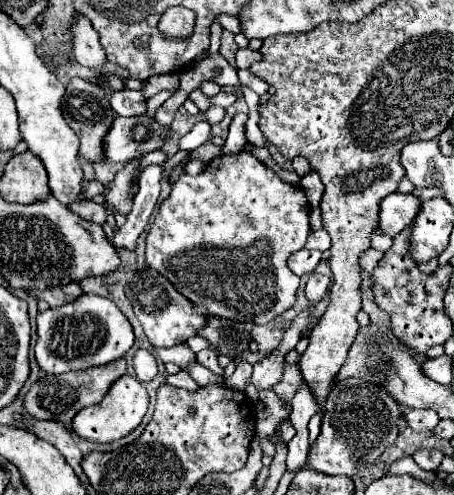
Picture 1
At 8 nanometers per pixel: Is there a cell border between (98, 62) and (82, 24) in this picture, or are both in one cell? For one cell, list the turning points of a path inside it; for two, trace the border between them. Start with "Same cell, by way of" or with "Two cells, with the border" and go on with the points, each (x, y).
Same cell, by way of (85, 52)

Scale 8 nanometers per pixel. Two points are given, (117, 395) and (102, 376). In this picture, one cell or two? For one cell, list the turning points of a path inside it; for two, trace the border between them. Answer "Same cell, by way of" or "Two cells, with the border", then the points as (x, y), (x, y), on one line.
Two cells, with the border (72, 422), (73, 417), (81, 409), (100, 403), (107, 394), (109, 387), (126, 374)

